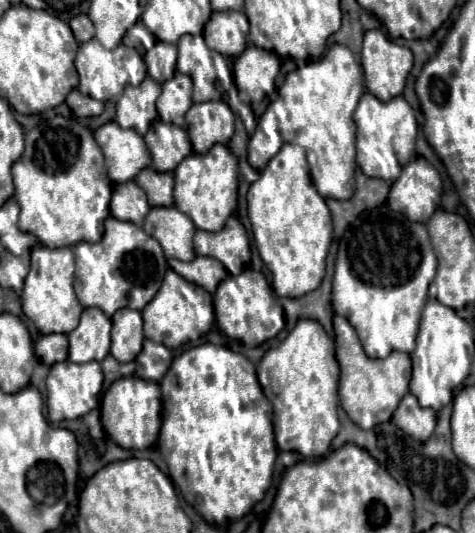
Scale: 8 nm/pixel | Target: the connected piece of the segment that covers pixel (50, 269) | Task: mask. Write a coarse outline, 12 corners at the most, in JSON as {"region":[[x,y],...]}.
{"region":[[35,246],[23,312],[43,334],[69,334],[83,306],[71,248]]}

